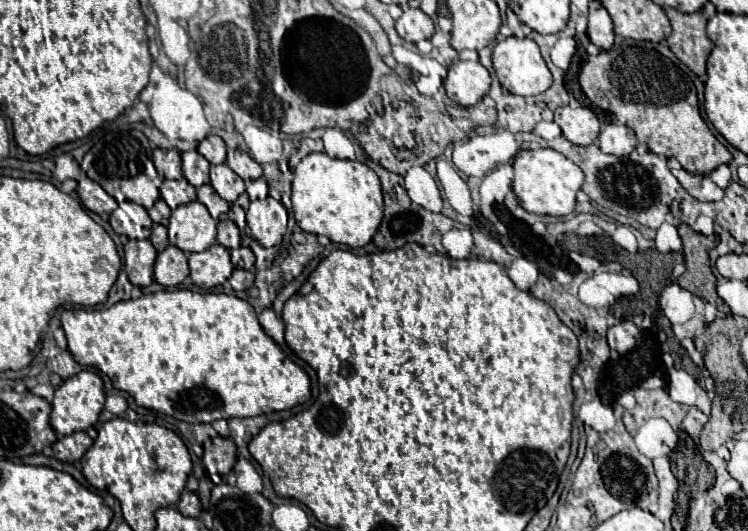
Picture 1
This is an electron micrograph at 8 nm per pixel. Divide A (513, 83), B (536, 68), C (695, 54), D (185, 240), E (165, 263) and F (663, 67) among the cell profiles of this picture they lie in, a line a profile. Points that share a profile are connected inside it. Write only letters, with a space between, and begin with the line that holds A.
A B
C
D
E
F

